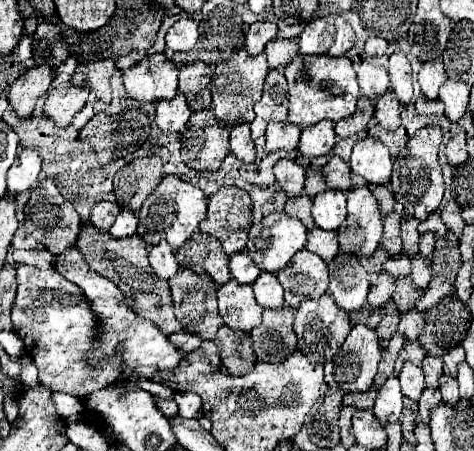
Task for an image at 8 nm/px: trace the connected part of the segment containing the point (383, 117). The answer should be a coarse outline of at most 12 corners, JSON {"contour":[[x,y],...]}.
{"contour":[[391,91],[375,103],[375,119],[383,129],[401,125],[401,107]]}

